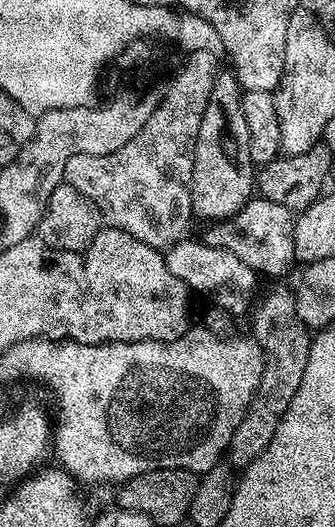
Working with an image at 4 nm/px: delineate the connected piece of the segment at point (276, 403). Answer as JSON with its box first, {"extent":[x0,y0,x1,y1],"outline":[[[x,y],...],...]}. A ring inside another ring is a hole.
{"extent":[229,286,312,460],"outline":[[[290,286],[273,288],[256,305],[251,315],[249,335],[265,356],[265,370],[241,425],[237,425],[229,451],[231,455],[247,455],[253,460],[269,445],[281,417],[285,417],[285,409],[289,409],[289,401],[293,401],[297,385],[301,385],[307,354],[311,348],[312,336],[307,326],[297,317],[295,293]]]}

